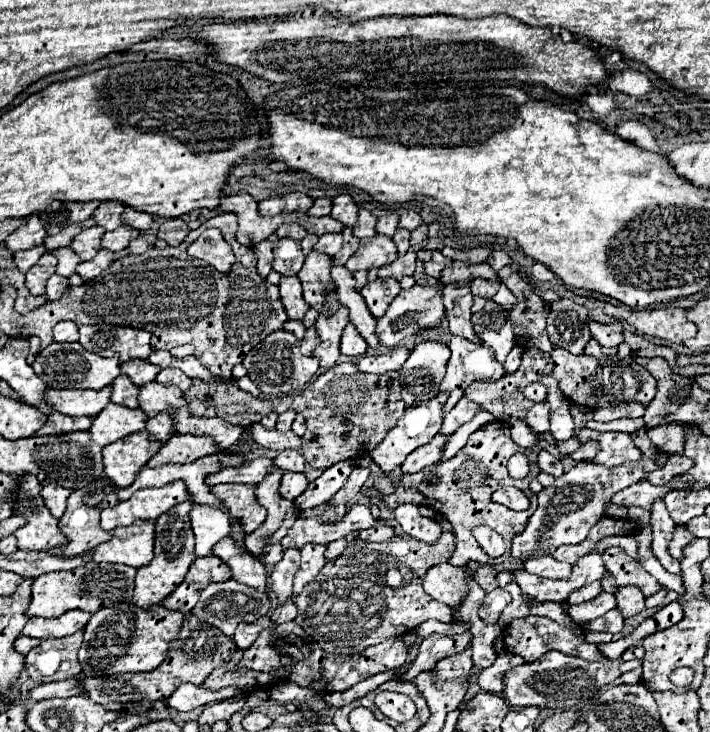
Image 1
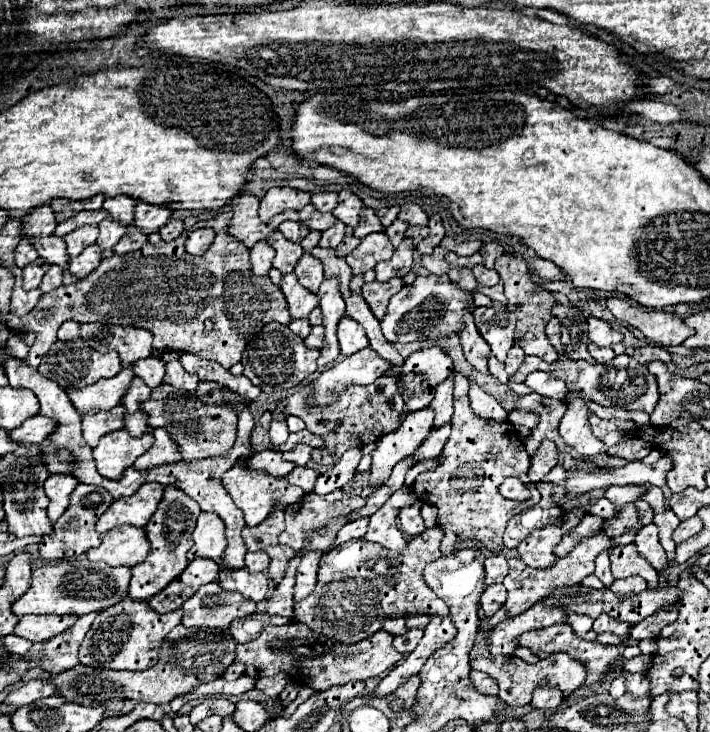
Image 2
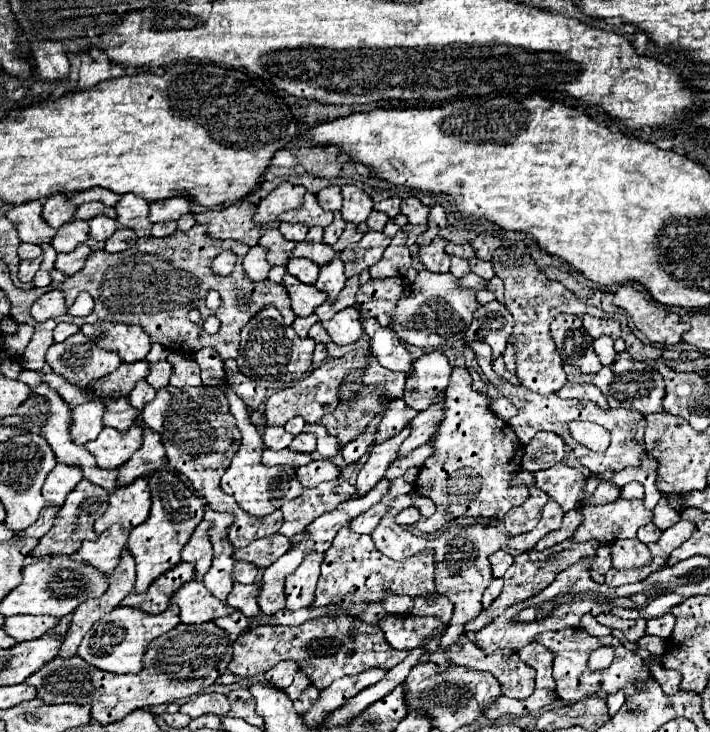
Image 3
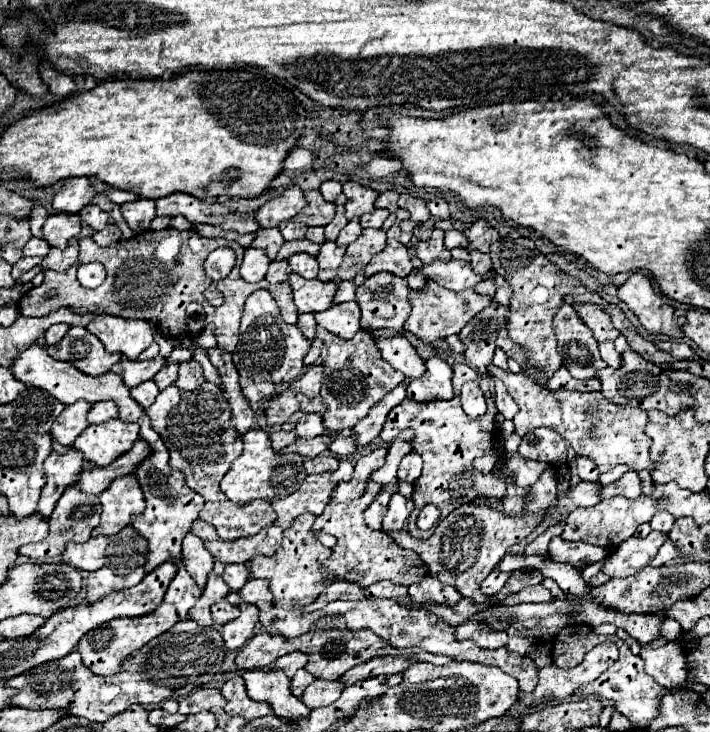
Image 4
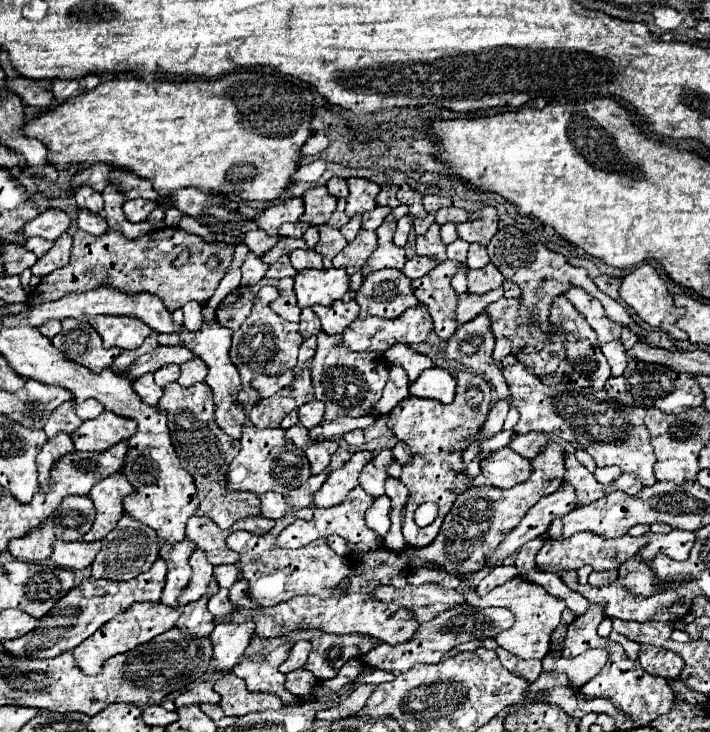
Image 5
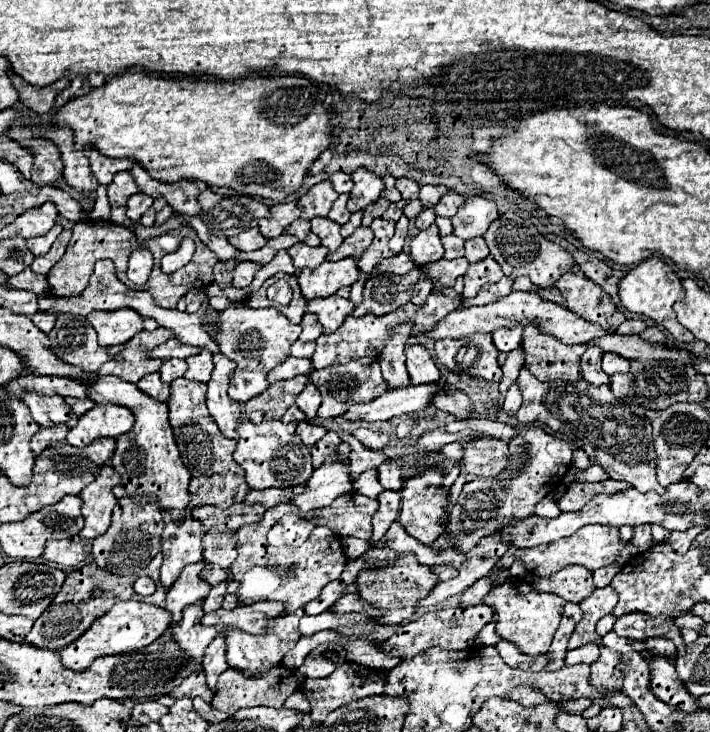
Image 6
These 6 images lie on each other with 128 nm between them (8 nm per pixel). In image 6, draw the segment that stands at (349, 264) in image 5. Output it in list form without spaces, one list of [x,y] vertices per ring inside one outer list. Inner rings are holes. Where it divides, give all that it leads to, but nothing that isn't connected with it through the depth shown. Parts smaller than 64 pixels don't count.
[[[360,226],[360,228],[356,228],[354,234],[350,234],[348,238],[344,238],[344,242],[340,244],[340,248],[336,252],[330,252],[326,256],[326,260],[332,260],[334,262],[334,260],[340,260],[340,258],[346,258],[346,256],[360,258],[362,252],[370,246],[372,238],[374,238],[372,230],[366,228],[366,226]]]

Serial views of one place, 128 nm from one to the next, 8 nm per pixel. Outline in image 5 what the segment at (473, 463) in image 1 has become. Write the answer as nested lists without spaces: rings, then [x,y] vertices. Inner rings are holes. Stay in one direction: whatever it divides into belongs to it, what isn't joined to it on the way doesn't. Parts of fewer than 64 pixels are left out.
[[[458,372],[458,388],[456,398],[452,404],[440,404],[436,400],[420,400],[420,398],[406,398],[392,410],[392,416],[388,420],[388,428],[396,434],[396,438],[408,444],[412,450],[410,460],[402,466],[400,480],[408,486],[410,498],[404,506],[404,520],[402,520],[402,534],[406,544],[410,546],[428,546],[438,535],[442,520],[452,508],[456,496],[472,486],[472,480],[464,474],[464,462],[462,462],[462,450],[466,448],[466,438],[474,436],[484,424],[486,414],[490,410],[490,386],[484,382],[478,374],[470,372]],[[468,388],[482,388],[484,400],[478,408],[472,408],[466,402],[466,390]],[[416,456],[416,462],[414,462]],[[434,502],[438,506],[438,516],[428,528],[418,528],[414,521],[414,513],[420,504]]]

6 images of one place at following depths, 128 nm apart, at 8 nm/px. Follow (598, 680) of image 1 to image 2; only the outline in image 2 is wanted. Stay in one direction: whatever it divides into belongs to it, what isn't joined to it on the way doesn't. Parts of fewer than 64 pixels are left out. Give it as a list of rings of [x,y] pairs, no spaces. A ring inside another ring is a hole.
[[[564,654],[556,656],[554,660],[544,658],[544,660],[536,662],[536,664],[526,664],[524,660],[520,660],[516,656],[478,656],[478,658],[470,660],[470,666],[474,670],[490,674],[500,686],[498,696],[510,706],[530,704],[532,690],[542,682],[550,682],[552,686],[560,686],[560,690],[564,694],[572,694],[574,690],[580,688],[580,684],[584,682],[584,676],[586,676],[586,668],[580,662],[576,662],[576,660],[572,660],[570,656],[564,656]],[[640,654],[637,657],[628,659],[627,664],[620,662],[620,666],[622,666],[623,671],[646,674],[652,666],[652,656],[650,658],[649,655]]]

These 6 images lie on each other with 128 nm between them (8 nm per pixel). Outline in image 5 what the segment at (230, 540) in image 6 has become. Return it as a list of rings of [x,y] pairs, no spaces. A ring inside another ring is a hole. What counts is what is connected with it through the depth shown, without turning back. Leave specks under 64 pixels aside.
[[[258,514],[258,516],[246,516],[244,520],[238,520],[234,524],[234,530],[248,530],[248,532],[260,534],[260,532],[268,532],[272,526],[274,526],[274,520],[268,520]],[[192,516],[188,520],[188,526],[186,526],[186,536],[196,542],[196,546],[200,550],[204,550],[206,558],[214,564],[214,566],[220,566],[220,564],[236,564],[238,560],[238,554],[228,550],[226,546],[226,538],[232,534],[234,530],[222,530],[218,528],[216,522],[212,522],[208,516]]]

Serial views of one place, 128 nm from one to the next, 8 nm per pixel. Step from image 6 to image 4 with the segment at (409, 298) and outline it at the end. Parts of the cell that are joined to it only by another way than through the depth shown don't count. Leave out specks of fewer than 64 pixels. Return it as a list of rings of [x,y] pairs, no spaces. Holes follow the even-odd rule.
[[[388,272],[366,278],[366,282],[356,288],[356,302],[362,310],[362,328],[402,330],[412,310],[408,294],[410,288],[406,278]]]

